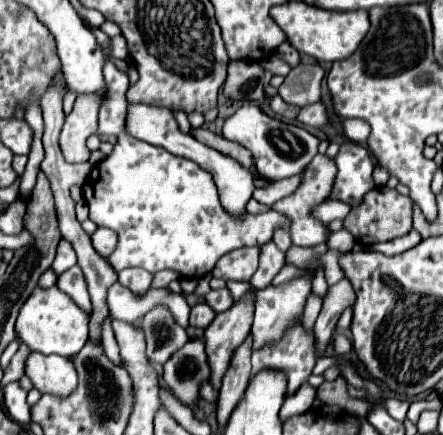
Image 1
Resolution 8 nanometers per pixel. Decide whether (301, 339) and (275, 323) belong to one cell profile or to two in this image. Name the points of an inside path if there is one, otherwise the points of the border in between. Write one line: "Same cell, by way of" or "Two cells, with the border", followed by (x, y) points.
Two cells, with the border (253, 350), (276, 343), (276, 341), (281, 339), (281, 336), (284, 336), (287, 328), (293, 327), (293, 324), (298, 324), (301, 321)

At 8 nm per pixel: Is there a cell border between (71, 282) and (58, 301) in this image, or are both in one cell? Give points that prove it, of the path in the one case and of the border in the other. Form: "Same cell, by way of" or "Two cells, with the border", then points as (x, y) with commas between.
Two cells, with the border (56, 285), (59, 290), (66, 292), (79, 308), (88, 313), (90, 319)

